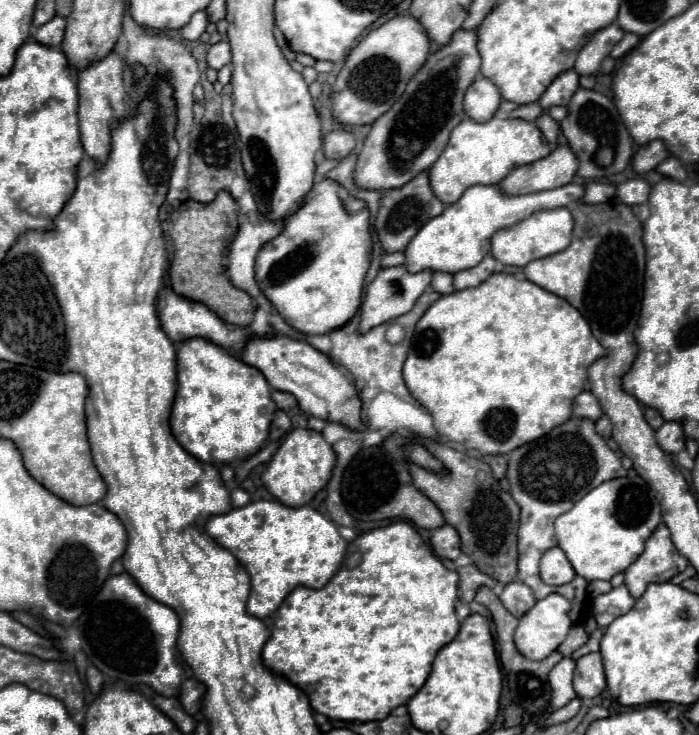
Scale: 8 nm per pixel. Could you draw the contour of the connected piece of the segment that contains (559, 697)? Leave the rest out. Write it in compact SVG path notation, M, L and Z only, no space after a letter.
M562 658L550 672L550 686L552 686L552 702L550 710L558 710L566 706L572 698L576 698L576 692L572 688L572 676L574 676L576 660L574 658Z

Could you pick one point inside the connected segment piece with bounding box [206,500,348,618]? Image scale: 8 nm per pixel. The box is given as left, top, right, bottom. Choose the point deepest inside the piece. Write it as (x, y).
(281, 548)

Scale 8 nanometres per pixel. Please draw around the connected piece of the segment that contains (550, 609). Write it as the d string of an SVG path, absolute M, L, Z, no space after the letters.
M550 594L542 600L538 600L534 604L532 610L528 610L522 618L520 618L520 624L516 628L516 634L514 634L514 642L516 642L516 648L522 656L528 656L528 660L544 660L544 656L550 656L566 638L566 634L570 632L570 602L560 596L560 594Z

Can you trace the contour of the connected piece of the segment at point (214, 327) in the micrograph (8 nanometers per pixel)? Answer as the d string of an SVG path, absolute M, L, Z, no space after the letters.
M162 288L162 290L160 290L156 308L158 308L158 316L160 316L160 322L162 322L162 328L164 328L164 332L168 334L168 338L170 338L172 342L182 342L182 340L200 336L200 338L206 338L206 340L210 340L210 342L214 342L214 344L220 344L222 348L238 350L238 348L244 344L244 340L248 338L248 330L232 328L232 326L224 324L224 322L222 322L212 310L208 310L204 304L186 300L186 298L182 298L182 296L176 296L176 294L172 292L172 288Z

